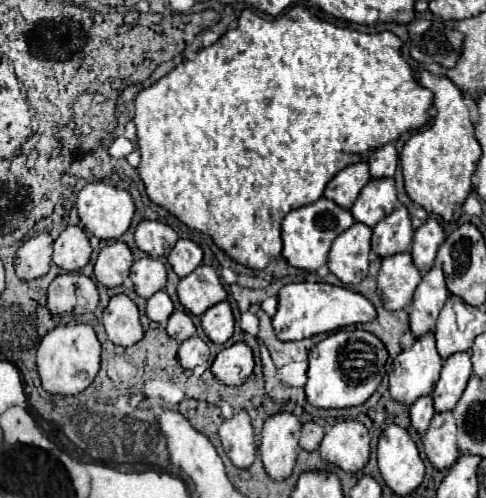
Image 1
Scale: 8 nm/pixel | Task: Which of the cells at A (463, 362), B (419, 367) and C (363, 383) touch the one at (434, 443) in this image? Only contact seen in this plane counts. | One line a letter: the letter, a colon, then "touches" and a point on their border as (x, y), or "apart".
A: touches (444, 411)
B: apart
C: apart

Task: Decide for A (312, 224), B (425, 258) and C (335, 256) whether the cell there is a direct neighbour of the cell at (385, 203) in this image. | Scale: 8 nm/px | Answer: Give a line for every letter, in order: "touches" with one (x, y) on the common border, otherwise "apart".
A: touches (352, 215)
B: apart
C: touches (363, 223)

